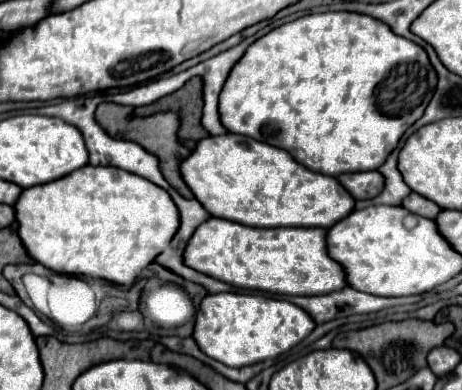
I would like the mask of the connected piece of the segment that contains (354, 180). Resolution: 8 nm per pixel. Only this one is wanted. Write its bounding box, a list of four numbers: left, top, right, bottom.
[337,171,385,199]

